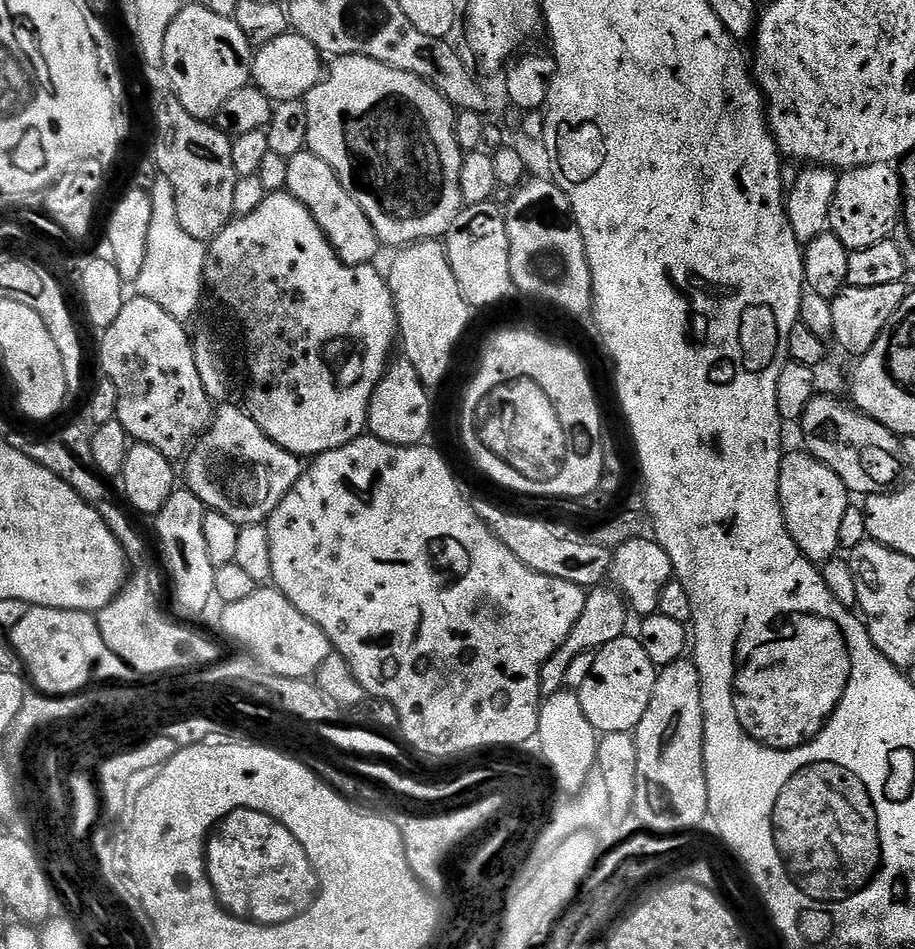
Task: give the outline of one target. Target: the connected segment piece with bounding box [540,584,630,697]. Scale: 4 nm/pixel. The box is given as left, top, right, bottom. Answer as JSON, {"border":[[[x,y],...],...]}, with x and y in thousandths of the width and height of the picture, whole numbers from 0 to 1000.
{"border":[[[660,615],[646,621],[639,627],[636,646],[623,668],[620,669],[619,675],[593,700],[592,710],[590,711],[591,732],[598,734],[615,728],[619,712],[634,689],[643,686],[643,688],[655,686],[658,680],[671,677],[682,670],[686,664],[684,662],[686,649],[689,650],[687,640],[675,622]]]}

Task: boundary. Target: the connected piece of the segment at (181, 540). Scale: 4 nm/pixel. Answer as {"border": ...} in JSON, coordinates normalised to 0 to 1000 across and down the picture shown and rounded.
{"border":[[[192,516],[179,536],[168,544],[170,569],[175,572],[173,586],[183,610],[184,607],[188,610],[188,628],[192,631],[192,641],[205,653],[216,652],[234,636],[236,627],[234,605],[237,599],[230,592],[230,584],[225,581],[225,567],[221,563],[221,546],[224,538],[223,530],[211,518]]]}

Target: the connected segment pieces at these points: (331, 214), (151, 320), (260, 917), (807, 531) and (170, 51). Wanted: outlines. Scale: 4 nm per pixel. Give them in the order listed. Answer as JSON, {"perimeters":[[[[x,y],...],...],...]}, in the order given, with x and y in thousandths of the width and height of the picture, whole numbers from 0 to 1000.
{"perimeters":[[[[333,158],[315,168],[313,192],[315,193],[313,201],[321,209],[326,209],[326,213],[330,213],[334,221],[339,221],[343,234],[348,234],[373,276],[383,280],[396,280],[410,275],[410,270],[417,264],[417,258],[404,230],[400,230],[400,221],[396,221],[396,217],[391,217],[391,213],[383,209],[369,183],[365,183],[363,176],[352,171],[348,162]]],[[[152,310],[137,315],[129,330],[129,335],[113,347],[109,358],[109,388],[113,395],[125,403],[125,411],[129,411],[129,428],[127,442],[140,454],[148,467],[168,470],[184,485],[197,487],[204,482],[209,471],[232,446],[234,437],[233,423],[227,420],[221,407],[221,398],[216,395],[216,381],[210,368],[211,355],[205,355],[203,341],[187,334],[181,327]]],[[[262,847],[262,851],[249,851],[245,860],[236,860],[236,864],[227,868],[223,885],[219,885],[219,915],[223,915],[223,932],[227,932],[227,940],[232,940],[236,961],[245,962],[249,969],[258,969],[258,974],[291,978],[323,961],[330,961],[328,969],[332,969],[332,965],[354,948],[354,927],[350,927],[350,915],[345,915],[345,906],[341,906],[341,898],[332,894],[332,885],[328,885],[310,864],[297,860],[297,856],[289,856],[289,851]]],[[[862,475],[852,487],[852,532],[861,561],[868,567],[872,580],[882,590],[899,592],[910,589],[919,581],[916,557],[920,545],[929,534],[927,513],[903,491],[882,475]]],[[[216,2],[198,7],[195,19],[186,23],[186,32],[181,32],[179,45],[179,80],[188,87],[190,104],[202,114],[208,121],[217,126],[231,128],[236,117],[260,95],[264,95],[275,83],[275,60],[278,47],[264,36],[257,20],[243,15],[234,15],[234,11],[225,11]]]]}

